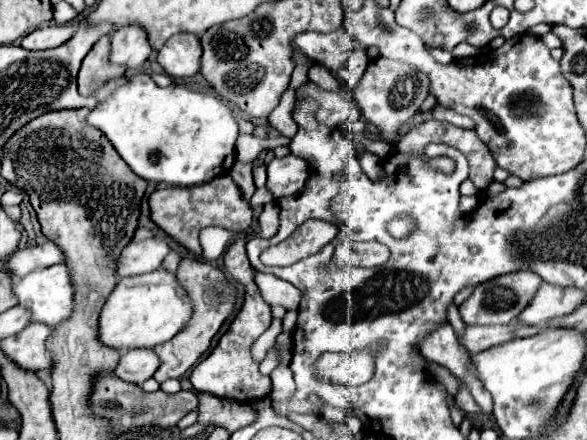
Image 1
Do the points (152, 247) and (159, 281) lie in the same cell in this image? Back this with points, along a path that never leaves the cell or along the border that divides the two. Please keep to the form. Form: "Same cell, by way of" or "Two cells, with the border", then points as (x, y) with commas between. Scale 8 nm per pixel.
Two cells, with the border (118, 279), (131, 276), (138, 276), (139, 274), (151, 273), (155, 270), (158, 270), (161, 267)

